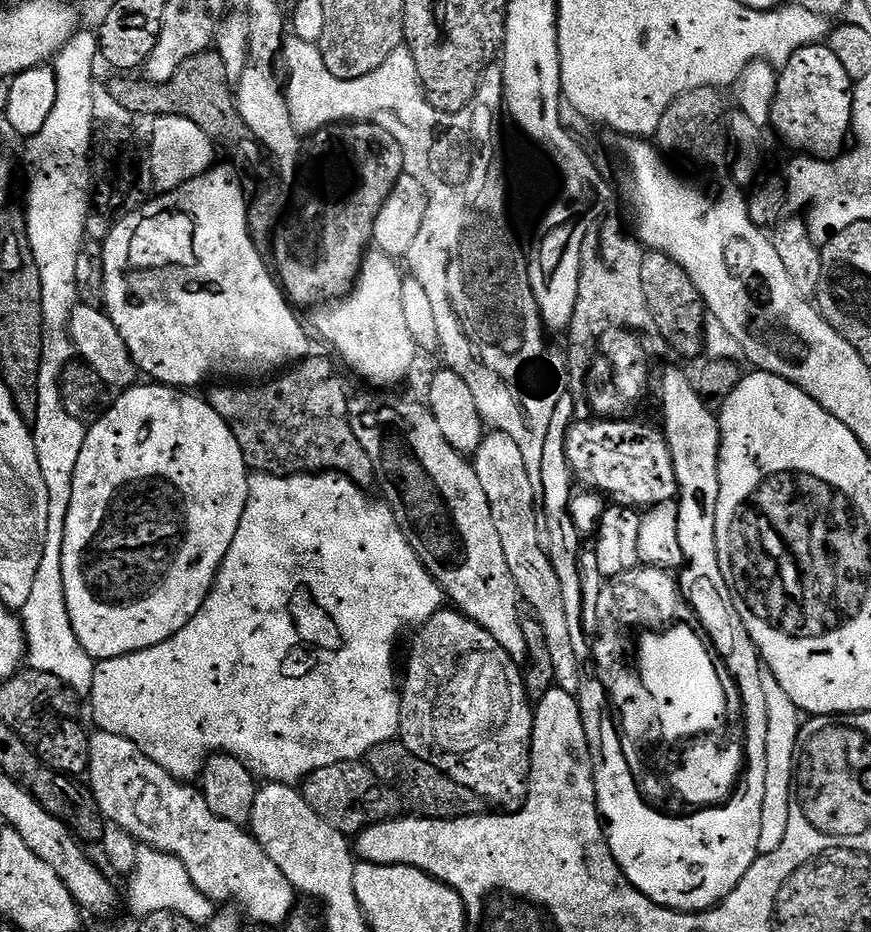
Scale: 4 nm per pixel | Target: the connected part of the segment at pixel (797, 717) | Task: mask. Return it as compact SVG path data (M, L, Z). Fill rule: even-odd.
M761 667L762 694L766 694L766 794L762 798L762 827L758 837L760 854L778 850L782 838L786 838L786 826L790 823L790 798L792 777L796 766L796 743L802 723L802 713L794 706L790 694L782 690L774 670Z

